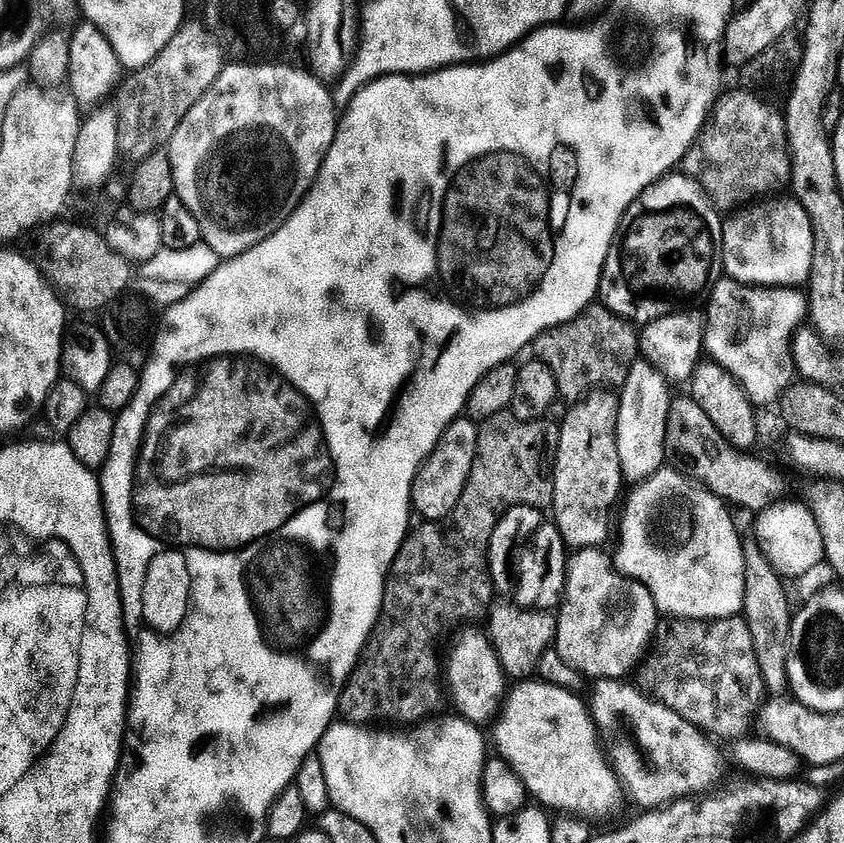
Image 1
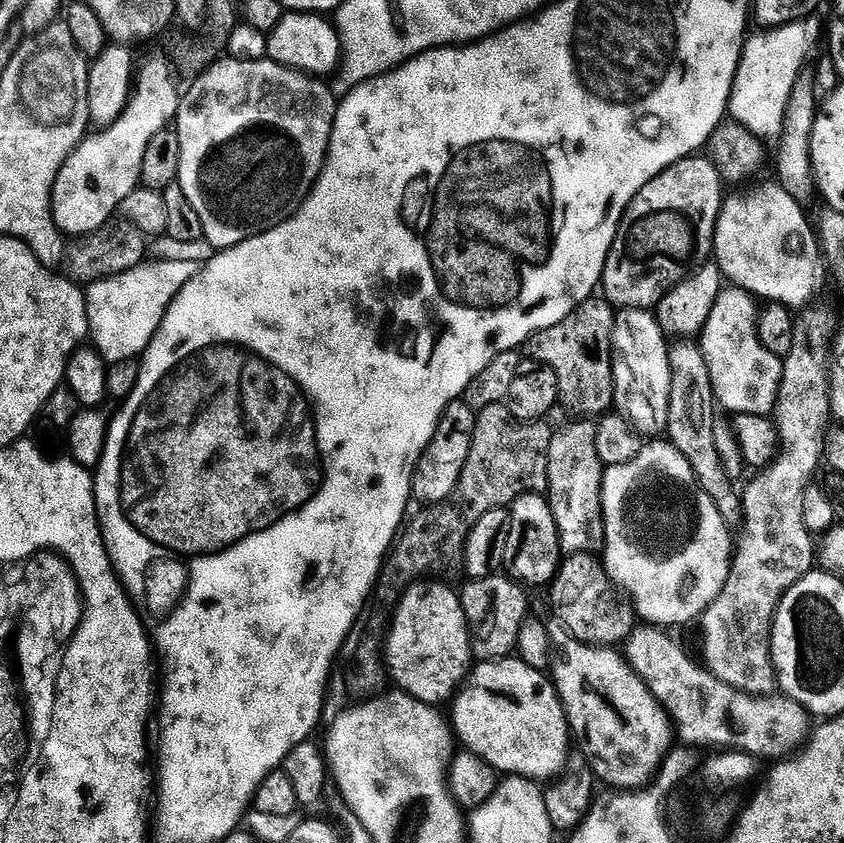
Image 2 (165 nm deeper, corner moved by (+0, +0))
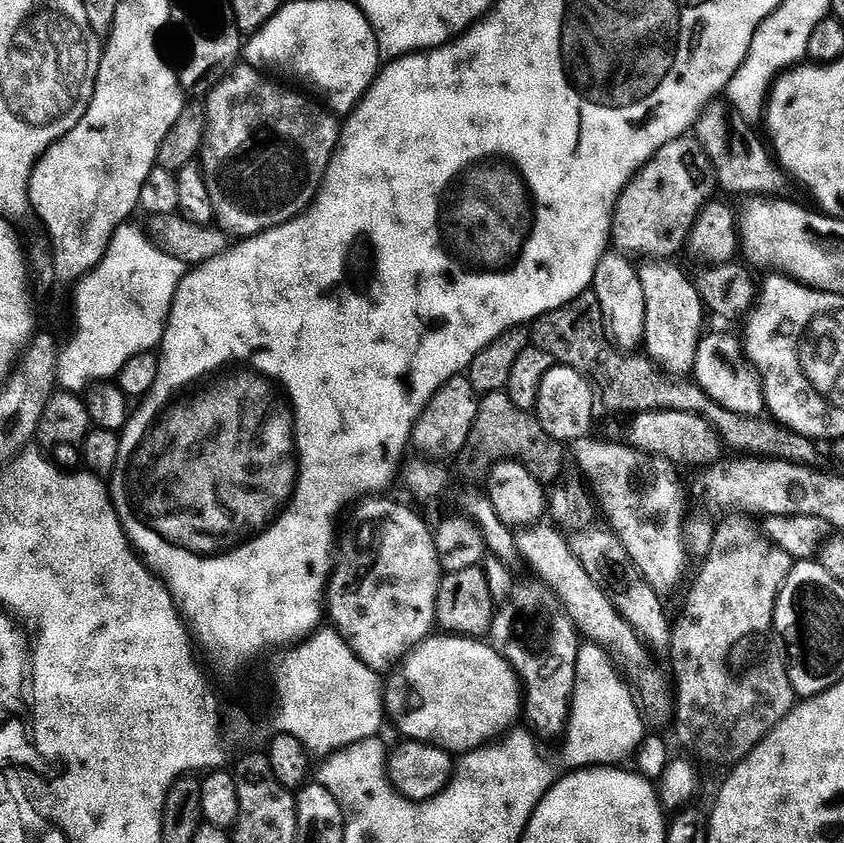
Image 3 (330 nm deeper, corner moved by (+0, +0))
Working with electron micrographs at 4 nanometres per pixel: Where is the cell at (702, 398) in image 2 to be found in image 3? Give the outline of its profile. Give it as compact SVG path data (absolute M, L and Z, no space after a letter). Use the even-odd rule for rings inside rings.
M648 262L639 269L642 290L646 294L646 326L642 348L665 377L688 378L696 371L698 346L705 331L706 307L697 285L692 280L688 281L683 270L674 265L672 262Z

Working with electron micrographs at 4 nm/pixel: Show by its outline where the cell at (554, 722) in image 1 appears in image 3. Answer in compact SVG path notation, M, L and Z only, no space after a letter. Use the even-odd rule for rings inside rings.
M451 634L438 636L425 640L391 677L392 688L390 684L386 696L386 712L391 719L392 716L396 719L396 724L404 735L402 737L409 741L432 744L451 754L467 754L499 741L513 727L511 724L516 719L521 719L522 681L511 664L491 643Z

